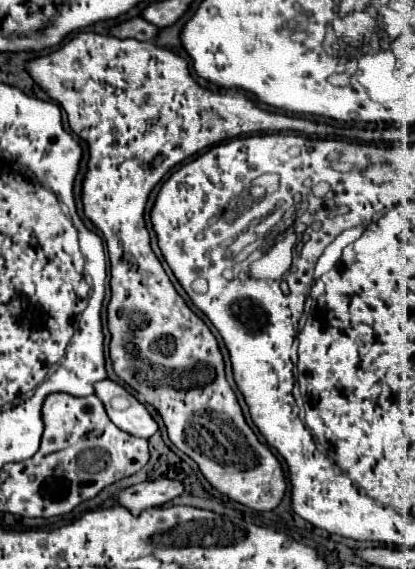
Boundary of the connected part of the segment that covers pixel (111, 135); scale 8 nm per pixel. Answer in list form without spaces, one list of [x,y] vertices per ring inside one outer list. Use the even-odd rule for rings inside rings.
[[[80,32],[58,50],[30,60],[26,64],[26,72],[54,102],[64,108],[72,132],[88,144],[88,168],[82,180],[82,206],[86,218],[102,234],[110,258],[110,302],[106,308],[106,326],[110,330],[108,350],[116,376],[136,390],[146,404],[152,404],[158,410],[172,444],[198,464],[198,470],[214,490],[256,512],[274,510],[286,492],[282,466],[268,446],[262,444],[246,424],[236,394],[224,378],[224,360],[218,340],[210,328],[186,306],[166,276],[160,260],[152,252],[150,234],[144,226],[144,206],[150,190],[172,166],[208,146],[228,140],[230,136],[236,138],[256,132],[294,130],[318,138],[334,136],[374,142],[374,130],[340,130],[332,126],[318,128],[318,124],[312,120],[260,110],[238,90],[206,90],[192,80],[184,58],[166,48],[158,48],[152,42],[132,38],[120,40],[106,34]],[[158,154],[164,154],[164,158],[154,162]]]

